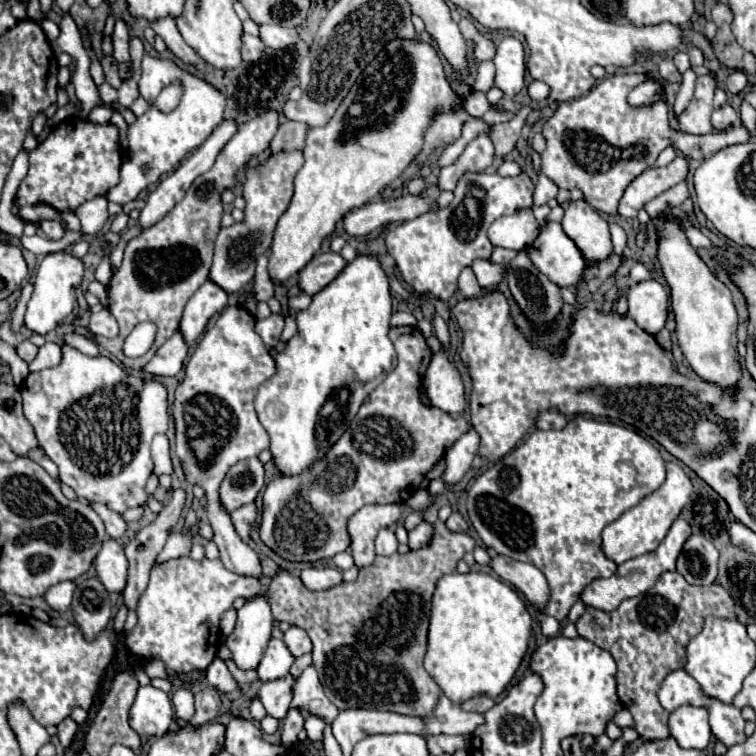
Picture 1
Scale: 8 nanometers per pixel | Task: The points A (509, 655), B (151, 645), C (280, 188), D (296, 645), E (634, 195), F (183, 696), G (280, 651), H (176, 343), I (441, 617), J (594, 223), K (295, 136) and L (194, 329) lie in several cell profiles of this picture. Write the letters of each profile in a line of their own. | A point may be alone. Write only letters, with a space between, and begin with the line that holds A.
A I
B
C
D
E
F
G
H
J
K
L

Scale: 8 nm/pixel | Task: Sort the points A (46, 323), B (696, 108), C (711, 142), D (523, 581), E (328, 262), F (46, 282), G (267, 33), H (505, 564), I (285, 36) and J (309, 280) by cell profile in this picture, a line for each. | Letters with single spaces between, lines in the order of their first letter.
A F
B
C
D H
E J
G I

